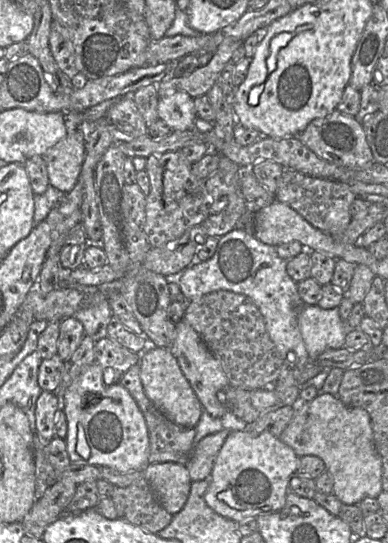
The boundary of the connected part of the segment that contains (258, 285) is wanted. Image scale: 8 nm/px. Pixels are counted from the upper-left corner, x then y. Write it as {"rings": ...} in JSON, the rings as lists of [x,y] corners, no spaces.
{"rings":[[[234,228],[218,239],[210,259],[187,267],[169,283],[176,281],[189,302],[224,290],[248,296],[262,313],[270,339],[285,365],[298,368],[327,350],[344,348],[348,331],[338,308],[322,309],[308,304],[300,307],[298,284],[288,275],[286,261],[278,256],[276,246],[259,241],[249,231]]]}

